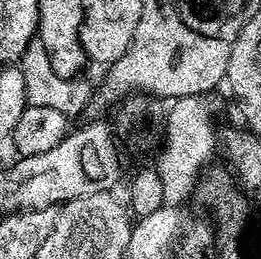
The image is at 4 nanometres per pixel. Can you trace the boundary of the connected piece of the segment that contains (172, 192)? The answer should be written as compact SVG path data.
M214 94L192 95L174 100L170 111L166 112L166 128L163 144L158 152L155 166L162 178L165 206L184 206L190 197L203 167L215 155L219 135L215 123L215 113L219 107Z

